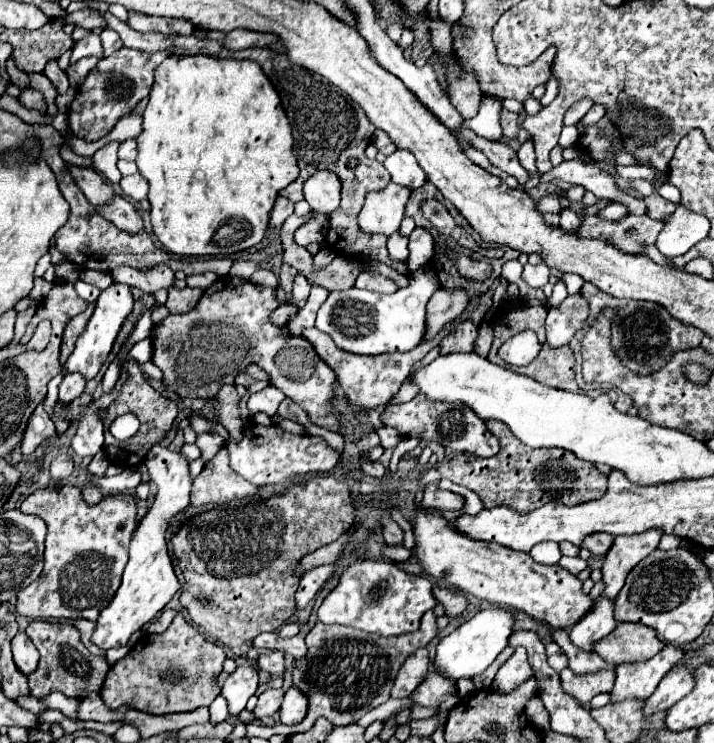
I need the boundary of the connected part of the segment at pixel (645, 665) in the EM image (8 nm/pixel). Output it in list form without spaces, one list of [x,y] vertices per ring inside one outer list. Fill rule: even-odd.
[[[666,643],[660,653],[646,661],[622,663],[616,669],[616,685],[612,689],[612,701],[622,701],[628,697],[646,699],[654,693],[660,679],[684,657],[684,649]]]

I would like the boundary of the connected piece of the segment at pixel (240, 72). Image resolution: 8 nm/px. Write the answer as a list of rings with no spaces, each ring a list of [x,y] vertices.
[[[170,55],[168,59],[164,59],[164,63],[156,69],[156,79],[154,79],[150,99],[144,111],[142,133],[138,135],[136,143],[138,143],[138,157],[136,157],[138,171],[150,185],[148,201],[150,201],[150,221],[152,221],[154,235],[164,245],[164,249],[178,255],[186,255],[186,257],[202,257],[202,255],[218,257],[218,255],[236,253],[236,251],[242,251],[260,243],[264,237],[264,231],[268,229],[270,209],[278,197],[278,191],[288,187],[298,177],[298,163],[292,153],[292,145],[294,145],[292,129],[282,109],[280,95],[276,87],[270,83],[270,79],[266,77],[266,73],[262,71],[262,67],[258,67],[258,63],[248,61],[248,59],[244,61],[216,59],[208,55]]]

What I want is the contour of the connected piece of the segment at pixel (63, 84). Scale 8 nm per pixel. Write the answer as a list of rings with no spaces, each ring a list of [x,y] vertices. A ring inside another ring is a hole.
[[[50,59],[48,63],[46,63],[46,69],[44,69],[44,75],[52,81],[52,85],[56,87],[56,91],[59,94],[66,93],[69,88],[69,81],[67,74],[60,69],[60,65],[58,65],[58,59]]]

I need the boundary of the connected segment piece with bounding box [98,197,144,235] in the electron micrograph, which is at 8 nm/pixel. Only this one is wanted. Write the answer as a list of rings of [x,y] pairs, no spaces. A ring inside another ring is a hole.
[[[116,197],[110,207],[98,209],[98,213],[102,213],[116,227],[120,227],[122,231],[126,231],[130,235],[136,235],[136,233],[144,231],[144,223],[142,223],[140,213],[134,209],[134,205],[130,201],[122,199],[122,197]]]

